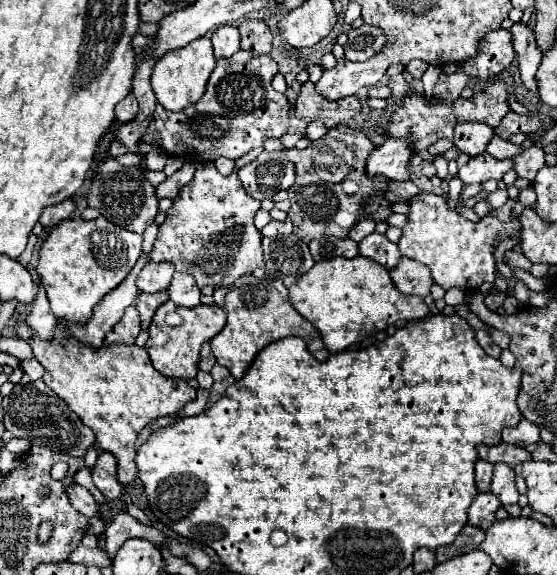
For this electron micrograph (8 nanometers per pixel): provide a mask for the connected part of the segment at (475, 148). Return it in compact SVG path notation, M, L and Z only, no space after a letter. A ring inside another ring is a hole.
M466 121L466 123L458 123L454 129L454 145L472 157L484 153L492 137L494 131L488 129L488 125L480 125L480 123Z

